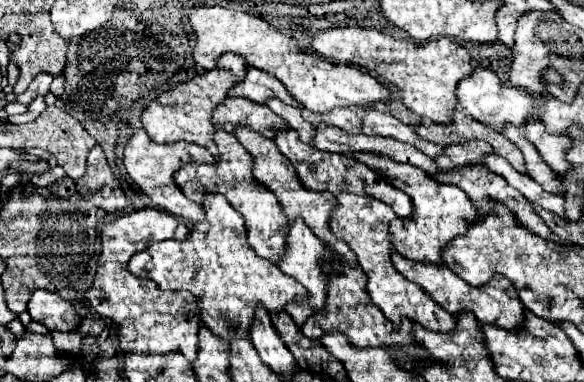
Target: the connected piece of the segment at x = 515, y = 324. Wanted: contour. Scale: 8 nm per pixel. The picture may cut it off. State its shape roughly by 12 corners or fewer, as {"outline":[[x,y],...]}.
{"outline":[[391,256],[449,314],[521,328],[525,306],[503,276],[465,284],[449,268]]}

